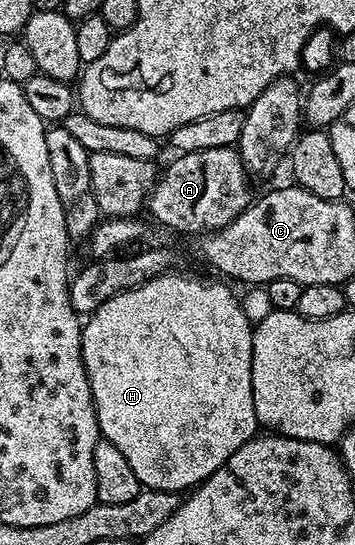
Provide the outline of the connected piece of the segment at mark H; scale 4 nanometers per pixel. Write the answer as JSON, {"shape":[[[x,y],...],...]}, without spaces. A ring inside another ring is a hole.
{"shape":[[[173,274],[157,275],[139,287],[117,292],[115,296],[105,300],[95,312],[86,316],[85,322],[82,324],[83,364],[87,370],[91,396],[95,402],[100,436],[109,440],[113,445],[117,445],[117,449],[121,449],[125,461],[129,461],[133,473],[137,473],[137,481],[144,488],[152,491],[183,493],[188,489],[198,487],[210,475],[217,473],[217,469],[221,469],[221,465],[225,465],[225,461],[229,461],[229,457],[233,457],[233,453],[237,453],[237,449],[241,449],[241,445],[256,438],[260,426],[257,421],[257,409],[253,409],[253,377],[251,376],[253,325],[245,317],[240,296],[234,295],[226,287],[226,285],[228,286],[226,282],[223,282],[224,284],[214,283],[211,279],[198,279],[195,275]]]}

